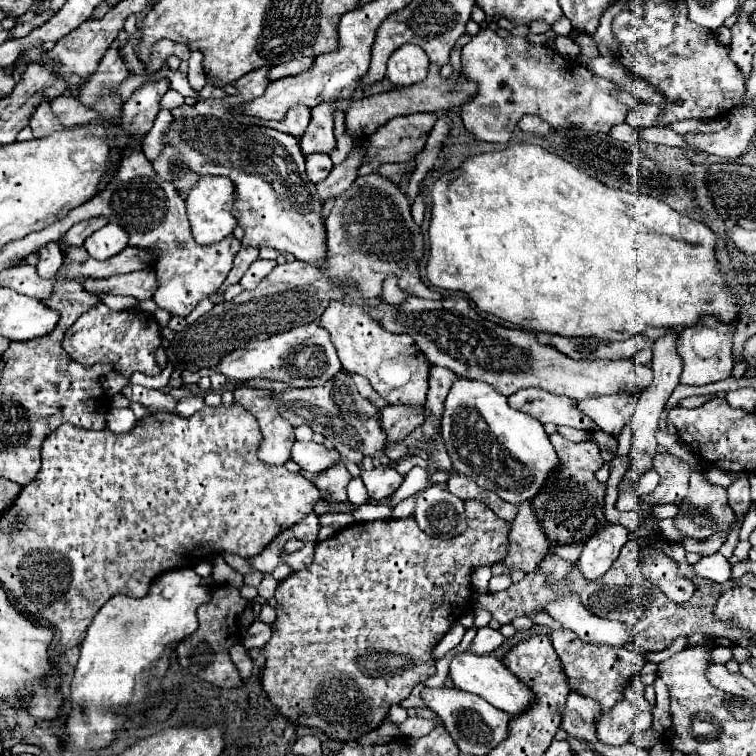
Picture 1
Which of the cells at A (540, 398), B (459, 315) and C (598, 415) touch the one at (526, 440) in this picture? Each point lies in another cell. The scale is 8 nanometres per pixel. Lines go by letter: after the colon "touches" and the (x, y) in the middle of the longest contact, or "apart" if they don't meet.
A: touches (524, 412)
B: touches (485, 382)
C: apart

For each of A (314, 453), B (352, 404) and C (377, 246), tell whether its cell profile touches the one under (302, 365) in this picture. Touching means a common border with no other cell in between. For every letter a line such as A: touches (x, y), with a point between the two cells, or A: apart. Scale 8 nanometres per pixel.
A: apart
B: touches (318, 385)
C: touches (262, 339)

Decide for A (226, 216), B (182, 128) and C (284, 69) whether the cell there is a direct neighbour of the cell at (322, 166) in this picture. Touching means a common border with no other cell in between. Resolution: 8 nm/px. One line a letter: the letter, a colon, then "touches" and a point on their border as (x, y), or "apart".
A: apart
B: touches (306, 172)
C: apart

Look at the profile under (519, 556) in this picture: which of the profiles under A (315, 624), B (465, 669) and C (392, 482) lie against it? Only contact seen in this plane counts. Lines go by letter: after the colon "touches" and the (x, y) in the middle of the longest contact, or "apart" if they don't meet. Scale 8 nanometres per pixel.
A: touches (508, 543)
B: apart
C: apart

